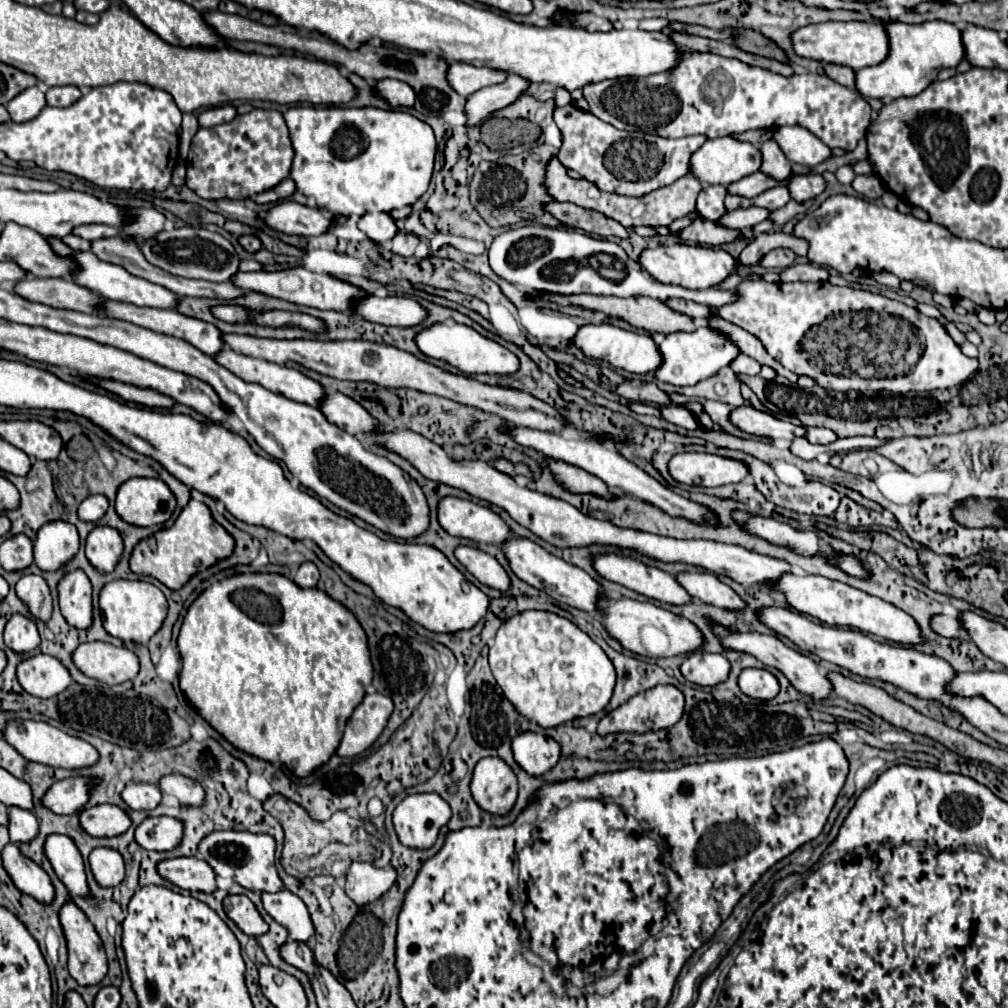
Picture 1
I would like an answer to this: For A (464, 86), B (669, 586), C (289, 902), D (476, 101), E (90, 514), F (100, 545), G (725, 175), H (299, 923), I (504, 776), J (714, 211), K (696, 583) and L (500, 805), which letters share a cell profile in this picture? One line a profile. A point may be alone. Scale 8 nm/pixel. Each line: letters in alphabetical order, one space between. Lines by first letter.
A
B
C H
D
E
F
G
I L
J
K

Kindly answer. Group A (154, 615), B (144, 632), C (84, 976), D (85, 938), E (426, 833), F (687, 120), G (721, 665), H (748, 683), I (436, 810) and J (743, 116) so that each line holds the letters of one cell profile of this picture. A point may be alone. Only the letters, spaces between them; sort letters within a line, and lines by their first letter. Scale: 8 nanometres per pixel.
A B
C D
E I
F J
G
H

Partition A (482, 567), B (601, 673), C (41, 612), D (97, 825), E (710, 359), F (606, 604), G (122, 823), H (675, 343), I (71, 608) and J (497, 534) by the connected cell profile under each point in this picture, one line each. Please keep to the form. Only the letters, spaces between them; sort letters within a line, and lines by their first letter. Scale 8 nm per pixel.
A
B
C
D G
E H
F
I
J

